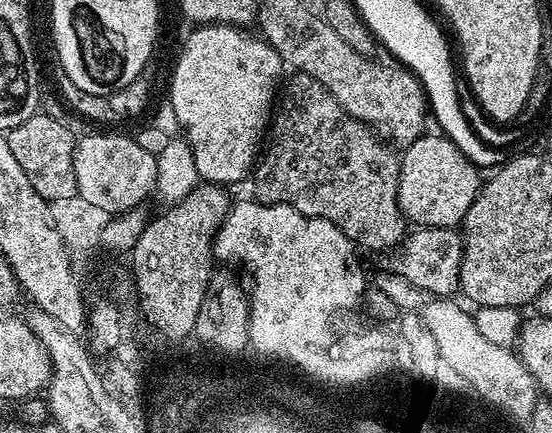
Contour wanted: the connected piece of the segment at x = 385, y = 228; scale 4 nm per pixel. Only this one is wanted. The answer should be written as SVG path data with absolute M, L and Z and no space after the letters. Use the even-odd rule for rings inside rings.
M299 73L293 74L292 77L293 79L289 83L287 80L283 84L282 94L278 99L278 106L275 108L270 120L270 130L266 135L266 146L263 148L262 154L259 156L258 162L254 167L254 179L256 175L255 198L262 203L290 205L294 209L298 209L298 213L302 213L306 217L318 217L322 221L330 221L330 225L338 225L338 229L342 229L342 233L346 233L346 237L350 242L355 243L357 248L364 250L365 247L368 251L384 251L383 253L388 253L393 249L399 248L404 242L406 220L398 205L400 161L397 152L392 152L390 149L392 147L376 131L369 127L368 124L352 117L314 77Z

